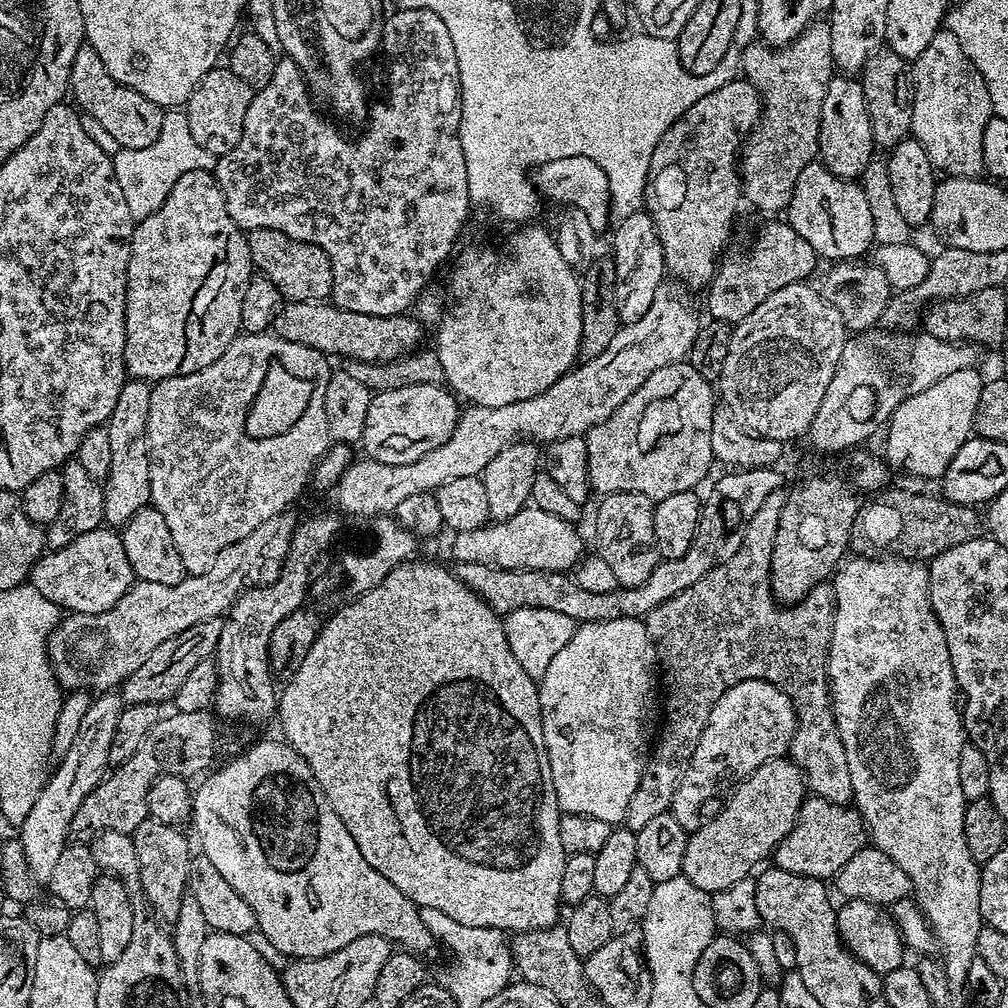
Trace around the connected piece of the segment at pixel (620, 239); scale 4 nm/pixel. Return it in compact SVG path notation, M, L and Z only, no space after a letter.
M647 210L632 212L619 221L620 225L611 233L610 255L616 263L616 289L618 290L618 314L624 324L638 322L650 306L654 306L660 288L666 282L666 269L662 242L656 233L652 215Z

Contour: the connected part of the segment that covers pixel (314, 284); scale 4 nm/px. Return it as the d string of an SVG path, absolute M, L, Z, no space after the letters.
M253 228L247 233L252 263L278 290L285 301L324 302L331 297L334 286L332 263L317 244L302 242L269 228Z

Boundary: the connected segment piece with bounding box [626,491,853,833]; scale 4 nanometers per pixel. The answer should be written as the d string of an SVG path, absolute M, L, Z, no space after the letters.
M783 491L770 494L758 514L750 518L740 540L738 554L722 566L707 572L690 590L682 590L670 602L662 602L647 616L649 632L658 641L662 653L662 684L668 687L668 697L662 700L662 724L660 741L647 757L644 772L640 775L638 790L634 790L634 798L630 798L626 827L631 832L640 832L642 826L648 825L653 818L658 818L666 810L666 794L680 782L682 769L687 765L698 738L710 718L708 708L714 710L714 702L722 698L730 686L738 686L738 682L746 682L744 676L751 680L763 680L772 676L772 684L779 688L792 688L792 705L796 711L796 733L790 749L791 759L800 766L804 773L806 788L811 795L826 798L826 802L838 802L851 805L853 803L850 786L850 766L846 766L846 746L842 746L842 738L838 734L838 726L832 709L832 692L828 688L828 651L830 638L834 630L834 614L836 613L836 593L831 583L818 584L809 590L808 595L798 604L781 606L772 594L772 551L774 538L778 534L778 520L782 518L786 494Z

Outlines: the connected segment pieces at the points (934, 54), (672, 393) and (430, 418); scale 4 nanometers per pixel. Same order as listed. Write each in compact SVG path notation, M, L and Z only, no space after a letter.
M941 30L930 38L926 50L918 54L911 65L910 103L912 106L911 139L916 140L926 150L926 158L930 158L933 168L945 177L961 176L975 180L985 175L984 155L982 154L982 138L986 134L986 126L994 115L990 102L990 90L986 90L986 82L982 74L978 74L978 66L966 58L966 50L946 30Z
M687 362L671 364L670 366L662 366L662 370L654 370L654 374L650 374L650 378L646 378L646 382L642 382L642 386L638 386L638 390L634 390L634 394L630 394L630 398L626 398L626 402L622 402L622 406L618 406L618 410L614 410L614 414L610 414L610 418L606 418L606 422L598 422L598 426L594 426L584 436L586 448L589 450L589 482L593 493L603 494L604 496L618 494L620 491L630 491L634 494L644 494L647 498L654 501L662 498L670 498L670 494L675 492L690 492L704 480L704 475L708 472L708 467L714 464L712 454L712 427L714 426L714 414L718 403L717 393L714 391L713 381L702 378L702 374L698 374L698 370L694 370L694 366Z
M438 384L402 386L398 390L377 392L366 412L366 426L362 445L371 459L387 464L405 464L438 450L446 442L460 421L462 404L447 387Z

